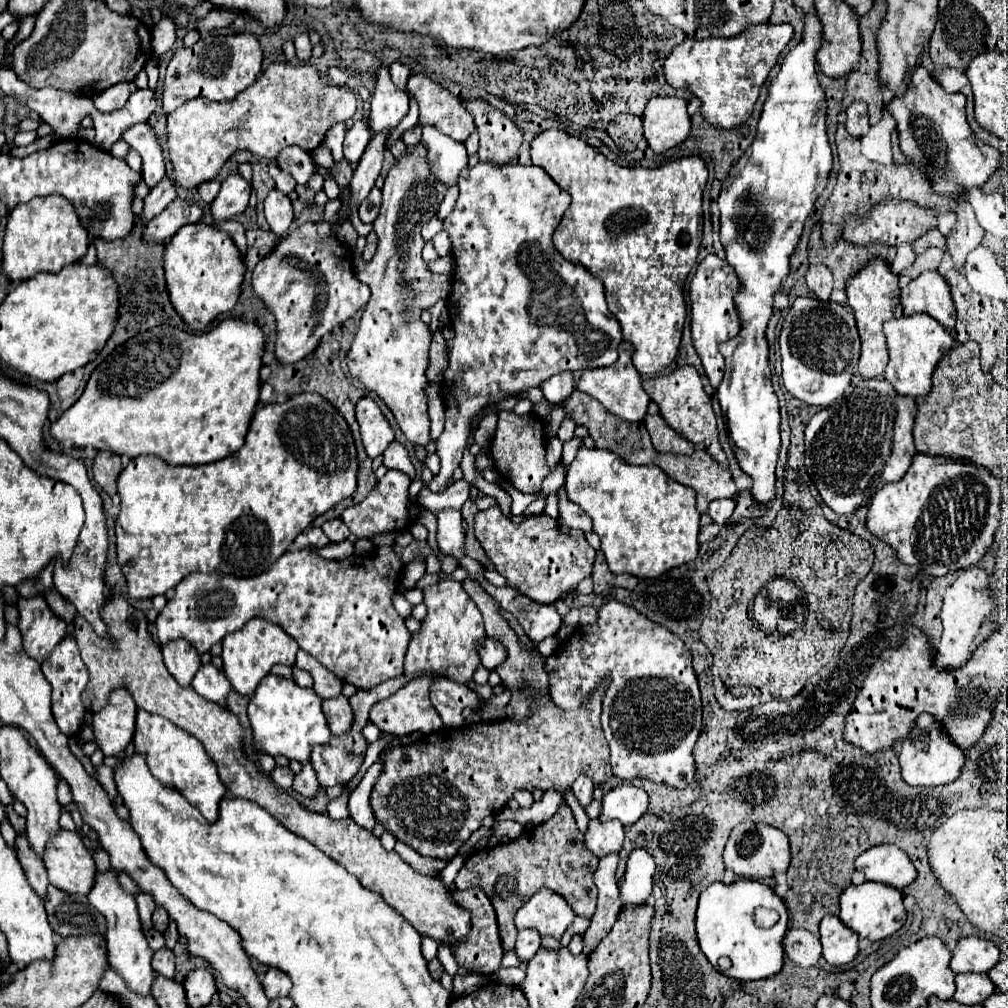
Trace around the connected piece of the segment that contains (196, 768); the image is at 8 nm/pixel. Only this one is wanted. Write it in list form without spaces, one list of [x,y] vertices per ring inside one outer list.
[[[138,708],[136,710],[136,732],[132,740],[134,740],[136,752],[146,754],[146,762],[154,778],[158,778],[162,784],[178,788],[182,796],[192,806],[196,806],[208,822],[218,820],[218,804],[222,796],[226,794],[226,788],[218,778],[218,770],[214,762],[210,760],[204,746],[196,738],[192,738],[190,734],[186,734],[184,730],[180,730],[166,718]]]

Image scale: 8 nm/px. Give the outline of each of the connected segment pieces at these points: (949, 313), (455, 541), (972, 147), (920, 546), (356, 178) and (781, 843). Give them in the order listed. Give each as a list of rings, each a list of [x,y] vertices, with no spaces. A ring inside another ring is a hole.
[[[922,272],[906,288],[902,288],[900,302],[906,316],[928,314],[946,330],[952,330],[956,324],[956,306],[952,302],[950,288],[942,282],[938,272]]]
[[[440,510],[438,518],[438,544],[444,554],[454,556],[470,574],[484,574],[484,566],[464,552],[464,530],[462,530],[462,514],[460,510]]]
[[[918,66],[912,74],[910,86],[904,94],[904,98],[894,98],[888,104],[888,112],[894,116],[898,124],[898,134],[900,134],[900,150],[902,154],[912,160],[912,162],[926,162],[926,176],[932,178],[934,192],[944,194],[948,198],[958,198],[970,188],[982,188],[988,178],[1000,168],[1000,154],[998,150],[984,146],[984,142],[976,144],[974,132],[970,130],[964,114],[964,104],[966,96],[964,94],[948,94],[922,66]]]
[[[916,454],[900,482],[874,494],[866,526],[892,546],[902,564],[916,566],[930,576],[964,570],[982,560],[1000,526],[1000,480],[974,464]]]
[[[374,134],[370,144],[366,146],[362,158],[358,160],[358,166],[356,166],[352,182],[350,182],[350,186],[352,186],[350,206],[360,204],[368,196],[368,192],[374,188],[374,182],[376,182],[376,178],[380,174],[380,168],[382,168],[388,136],[390,134]]]
[[[742,822],[736,828],[732,828],[726,848],[724,848],[724,864],[728,870],[732,870],[736,876],[742,878],[772,878],[776,872],[786,872],[790,864],[790,846],[788,838],[782,830],[768,826],[768,824],[754,824],[754,822]]]

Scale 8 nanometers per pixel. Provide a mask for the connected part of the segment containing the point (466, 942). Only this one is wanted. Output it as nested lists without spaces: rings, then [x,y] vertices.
[[[474,888],[474,890],[454,890],[454,900],[458,902],[458,906],[470,910],[470,934],[454,944],[452,954],[458,962],[458,966],[466,968],[468,972],[476,972],[476,974],[494,974],[500,968],[500,960],[502,960],[502,946],[500,946],[500,936],[498,936],[498,922],[496,922],[496,912],[490,904],[490,900],[486,898],[486,894],[482,894],[482,890]]]

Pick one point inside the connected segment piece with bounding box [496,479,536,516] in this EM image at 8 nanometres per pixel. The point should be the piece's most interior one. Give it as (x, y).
(520, 501)

